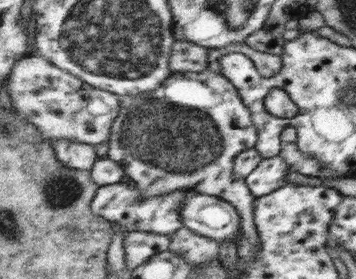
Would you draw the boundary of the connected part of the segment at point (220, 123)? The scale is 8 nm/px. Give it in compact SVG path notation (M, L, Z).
M246 40L231 42L222 48L208 48L209 69L205 69L201 75L187 71L187 73L175 73L163 83L161 87L151 91L151 95L141 97L123 97L121 99L121 111L113 125L108 139L109 149L107 157L118 161L128 173L128 180L139 183L143 191L151 191L151 195L167 195L168 192L197 191L205 195L213 195L227 200L234 205L241 215L241 239L238 243L238 253L246 262L256 262L256 253L262 250L259 232L255 225L255 196L247 185L246 178L233 179L233 165L239 153L255 147L259 139L259 131L252 120L249 107L244 104L238 89L229 78L223 76L221 58L229 53L243 53L254 62L255 69L259 71L261 79L266 80L283 68L283 55L273 55L257 51Z

